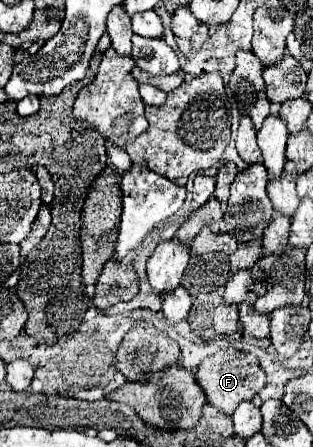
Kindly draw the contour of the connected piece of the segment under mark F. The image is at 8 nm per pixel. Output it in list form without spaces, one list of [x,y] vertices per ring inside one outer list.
[[[225,347],[203,359],[203,363],[197,369],[197,381],[201,383],[201,389],[205,391],[207,401],[213,407],[221,409],[227,415],[233,415],[233,411],[241,401],[253,399],[265,385],[265,371],[261,369],[259,359],[253,353],[235,347]]]

